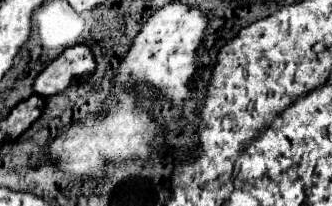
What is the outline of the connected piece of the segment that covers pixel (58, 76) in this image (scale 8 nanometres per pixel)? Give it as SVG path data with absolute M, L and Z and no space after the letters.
M85 45L67 47L57 59L53 59L33 83L33 91L41 97L61 93L75 81L87 79L95 71L95 59Z

